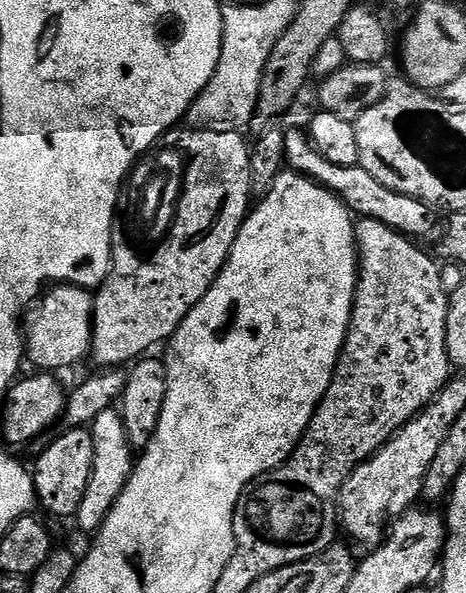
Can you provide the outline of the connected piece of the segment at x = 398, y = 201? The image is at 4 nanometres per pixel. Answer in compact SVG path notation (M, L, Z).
M289 128L285 130L285 161L288 169L317 182L326 190L337 195L354 215L379 220L390 226L392 230L398 230L407 238L422 240L421 238L427 237L432 232L433 225L437 222L436 216L433 215L436 214L434 207L428 206L418 198L403 196L383 184L379 184L379 180L375 180L375 176L371 176L371 172L367 172L360 164L355 166L331 164L331 160L327 160L327 156L323 156L313 146L312 140L304 129L291 130Z

